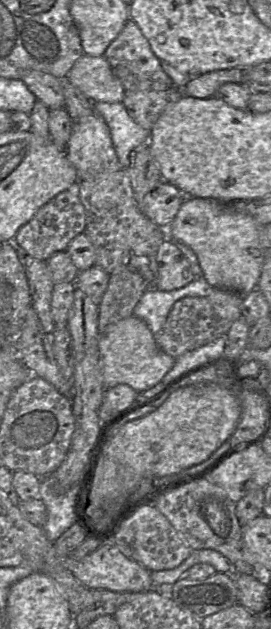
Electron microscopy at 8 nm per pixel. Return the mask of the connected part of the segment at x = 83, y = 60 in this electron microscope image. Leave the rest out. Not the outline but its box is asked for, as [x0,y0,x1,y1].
[67,54,124,102]

